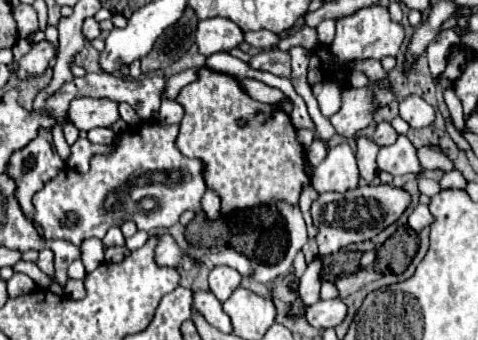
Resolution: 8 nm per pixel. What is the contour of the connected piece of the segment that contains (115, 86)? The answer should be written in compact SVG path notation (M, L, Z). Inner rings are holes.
M87 73L83 79L75 77L71 83L63 85L59 89L59 93L55 97L51 97L51 101L47 101L47 105L53 109L53 113L57 115L57 125L63 125L65 123L65 113L67 113L67 105L71 99L75 97L83 97L85 93L93 93L95 99L111 99L111 101L127 101L137 117L141 121L151 121L153 113L159 111L159 105L161 105L161 93L163 93L163 87L165 87L165 79L163 77L147 77L147 79L123 79L123 77L115 77L115 75L105 75L105 73Z

